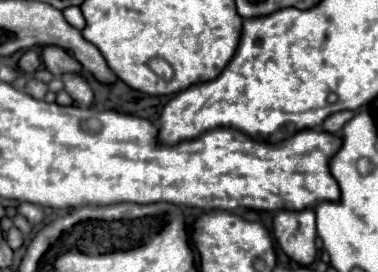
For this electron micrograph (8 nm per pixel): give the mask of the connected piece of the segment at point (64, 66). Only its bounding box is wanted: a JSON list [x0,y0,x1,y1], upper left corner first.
[42,46,82,76]

